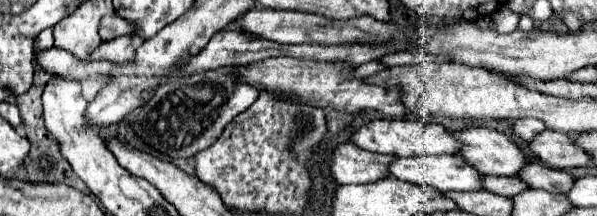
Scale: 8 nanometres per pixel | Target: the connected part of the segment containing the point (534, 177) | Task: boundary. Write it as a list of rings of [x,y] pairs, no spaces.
[[[533,162],[519,172],[519,178],[527,182],[531,188],[543,188],[547,192],[567,194],[569,186],[573,186],[575,176],[565,170],[557,170],[557,168],[549,168],[545,164]]]

